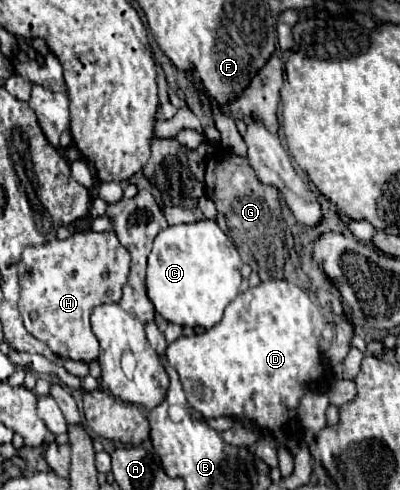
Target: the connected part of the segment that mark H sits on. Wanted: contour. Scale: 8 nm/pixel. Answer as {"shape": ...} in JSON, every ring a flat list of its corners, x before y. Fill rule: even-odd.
{"shape":[[79,231,63,241,53,239,39,247,25,247,17,263,21,283,19,311,25,329,61,359,85,363,97,359,99,341,91,331,89,315,97,305,121,299,121,287,129,277,129,259,129,251,113,231]]}

